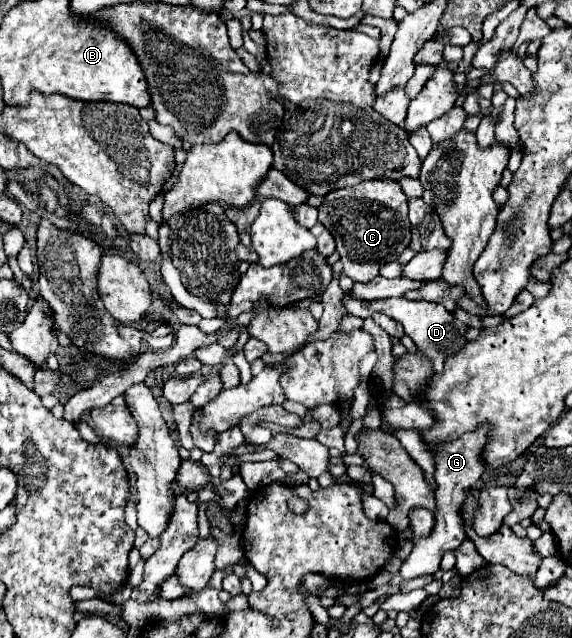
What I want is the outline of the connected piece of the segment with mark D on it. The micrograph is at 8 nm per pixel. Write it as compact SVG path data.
M344 296L344 306L348 308L350 314L354 316L360 316L360 318L368 318L372 316L372 312L386 312L392 320L400 322L404 326L404 332L406 336L410 336L414 340L414 344L418 346L420 352L424 352L424 356L428 356L428 360L432 360L432 368L436 372L442 372L444 370L444 360L448 354L454 354L458 352L464 344L466 344L466 332L468 332L468 326L452 314L448 312L442 304L436 304L436 302L412 302L412 300L406 300L406 298L388 298L388 300L374 300L374 302L360 302L360 300L354 300L350 296Z

